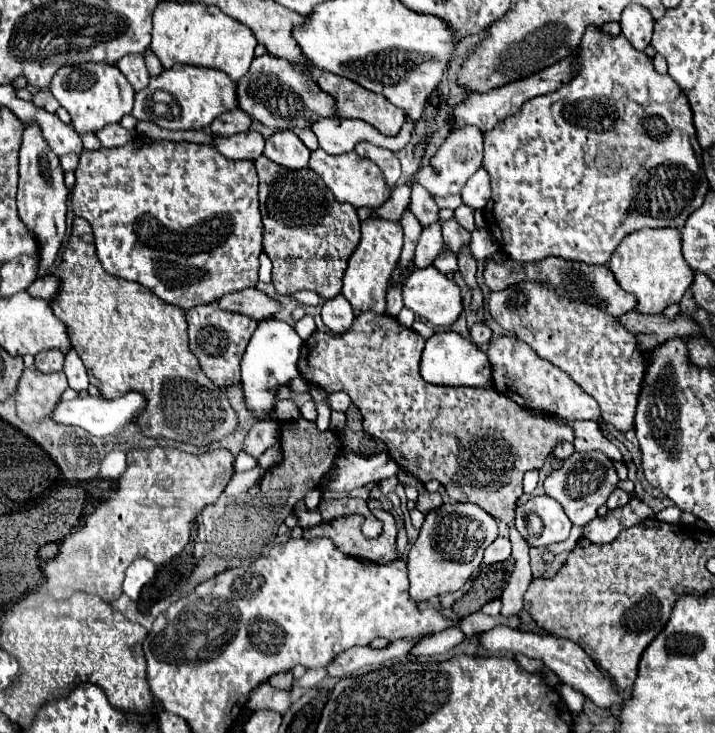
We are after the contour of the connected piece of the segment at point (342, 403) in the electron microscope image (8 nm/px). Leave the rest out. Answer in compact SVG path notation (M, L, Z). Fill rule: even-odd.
M340 391L330 395L330 407L332 407L334 411L342 411L342 413L344 413L350 405L352 405L352 399L348 397L347 393Z

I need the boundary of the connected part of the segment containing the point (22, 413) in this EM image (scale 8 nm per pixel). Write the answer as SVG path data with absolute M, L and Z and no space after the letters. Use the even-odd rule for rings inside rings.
M36 367L24 369L14 393L14 397L18 397L18 405L16 405L18 417L28 425L34 425L32 421L42 423L44 419L50 419L56 403L60 401L67 388L68 381L62 371L46 375L40 373Z

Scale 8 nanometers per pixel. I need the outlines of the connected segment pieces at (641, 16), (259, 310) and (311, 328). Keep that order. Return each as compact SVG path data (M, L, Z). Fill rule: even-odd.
M630 5L622 11L622 33L624 37L638 49L644 51L650 43L652 37L652 29L654 29L654 17L650 15L650 11L642 5Z
M250 287L250 289L238 291L238 293L230 293L228 297L222 297L220 309L248 315L260 323L264 319L270 319L274 313L278 313L282 309L282 305L276 299L272 299L270 295L266 295L264 291Z
M304 315L300 321L296 321L296 333L300 335L300 339L306 341L314 331L316 331L316 325L310 315Z

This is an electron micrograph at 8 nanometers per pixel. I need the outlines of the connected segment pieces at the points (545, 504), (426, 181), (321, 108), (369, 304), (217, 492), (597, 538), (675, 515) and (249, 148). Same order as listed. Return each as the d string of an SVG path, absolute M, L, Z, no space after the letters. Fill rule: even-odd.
M540 495L530 497L516 507L516 529L528 541L528 545L542 547L568 539L572 525L566 513L562 511L562 505L558 505L558 501L550 499L548 495ZM534 515L540 517L542 529L532 527L530 519Z
M474 127L456 129L444 139L444 143L436 151L436 155L430 159L430 163L406 179L406 185L420 183L436 197L454 195L454 193L460 193L464 189L468 177L474 175L474 171L480 165L482 165L482 133Z
M262 55L252 61L246 77L238 81L236 97L238 109L246 111L252 119L274 131L312 129L312 125L320 119L338 119L338 105L334 97L322 91L316 81L312 81L290 61L272 55Z
M368 217L366 221L362 221L362 239L348 261L348 269L344 273L344 285L342 285L342 295L350 301L352 309L372 311L372 313L386 311L386 287L400 259L400 251L402 251L400 223L380 217Z
M176 447L130 449L128 467L118 479L116 489L112 489L110 497L96 507L96 511L86 519L80 531L64 539L60 553L44 567L46 587L50 595L54 599L66 599L72 595L72 591L86 591L102 597L106 603L118 599L122 595L124 571L136 557L146 557L152 559L156 565L162 565L183 551L190 539L194 519L206 505L214 503L224 493L228 481L232 479L232 465L234 455L224 447L200 455L190 455Z
M638 497L630 499L628 505L618 507L614 511L608 511L606 517L596 517L582 529L582 537L590 539L592 543L612 543L616 535L644 519L654 517L654 511L644 505Z
M666 507L656 513L658 521L664 521L664 523L680 523L680 515L682 515L682 511L678 507Z
M248 131L248 133L238 133L232 137L220 137L214 135L214 143L212 147L218 149L218 153L222 153L224 157L232 159L232 161L242 161L242 159L258 159L262 155L264 149L264 137L256 131Z

